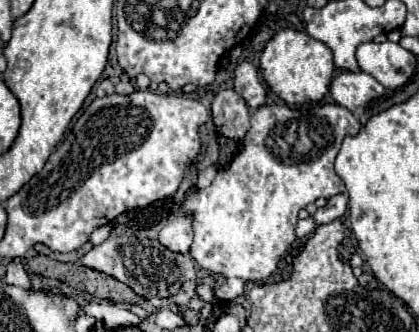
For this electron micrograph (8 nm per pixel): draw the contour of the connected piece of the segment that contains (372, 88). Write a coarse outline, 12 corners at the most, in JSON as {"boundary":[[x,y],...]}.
{"boundary":[[363,71],[335,75],[329,95],[355,111],[385,87]]}

